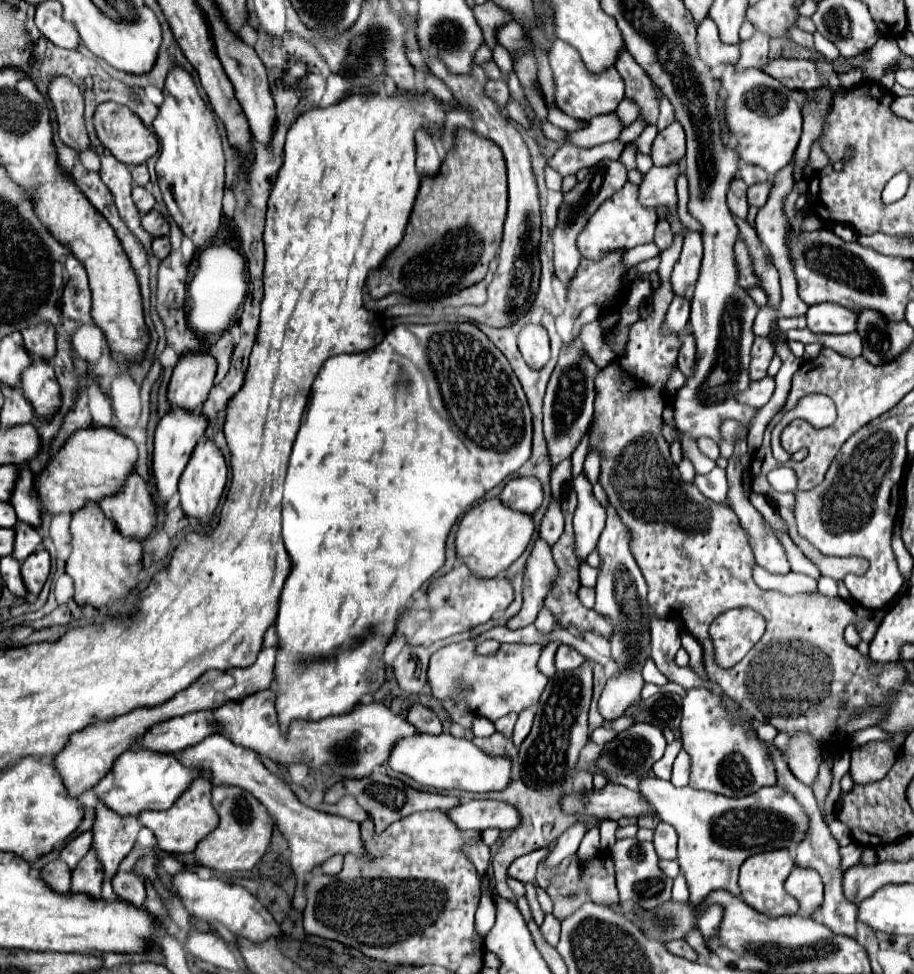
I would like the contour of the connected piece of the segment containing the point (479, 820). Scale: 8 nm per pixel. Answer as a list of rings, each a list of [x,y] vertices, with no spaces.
[[[467,801],[457,805],[445,815],[461,831],[485,831],[485,829],[515,829],[519,825],[519,811],[501,801]]]

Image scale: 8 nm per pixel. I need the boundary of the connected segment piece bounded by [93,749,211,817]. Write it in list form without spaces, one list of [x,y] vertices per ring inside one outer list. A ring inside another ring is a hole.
[[[129,749],[117,757],[111,771],[93,787],[93,793],[105,807],[119,813],[121,817],[127,815],[137,817],[141,811],[147,809],[153,811],[169,809],[177,801],[177,797],[191,785],[191,781],[201,775],[205,779],[211,779],[207,773],[197,773],[193,769],[183,767],[175,755],[153,753],[147,749],[135,749],[135,751]]]

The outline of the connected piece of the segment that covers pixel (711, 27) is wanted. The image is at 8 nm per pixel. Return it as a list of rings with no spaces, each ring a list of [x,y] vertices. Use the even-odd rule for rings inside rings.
[[[705,19],[697,29],[697,45],[699,45],[699,57],[701,61],[711,67],[713,76],[721,77],[721,63],[737,63],[741,57],[739,45],[723,45],[717,35],[717,25],[711,19]]]

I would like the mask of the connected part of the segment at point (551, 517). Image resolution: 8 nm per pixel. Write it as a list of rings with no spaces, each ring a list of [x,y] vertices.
[[[551,499],[547,513],[541,519],[541,527],[539,527],[539,537],[545,539],[549,545],[555,545],[555,541],[561,537],[563,533],[563,513],[561,513],[561,503],[559,499]]]

